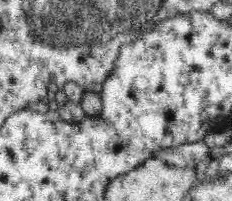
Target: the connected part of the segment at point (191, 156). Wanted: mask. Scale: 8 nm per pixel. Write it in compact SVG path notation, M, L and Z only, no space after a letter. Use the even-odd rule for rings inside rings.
M203 140L195 143L186 143L178 147L167 147L152 153L149 159L158 159L166 165L177 168L194 168L208 157L209 149Z

